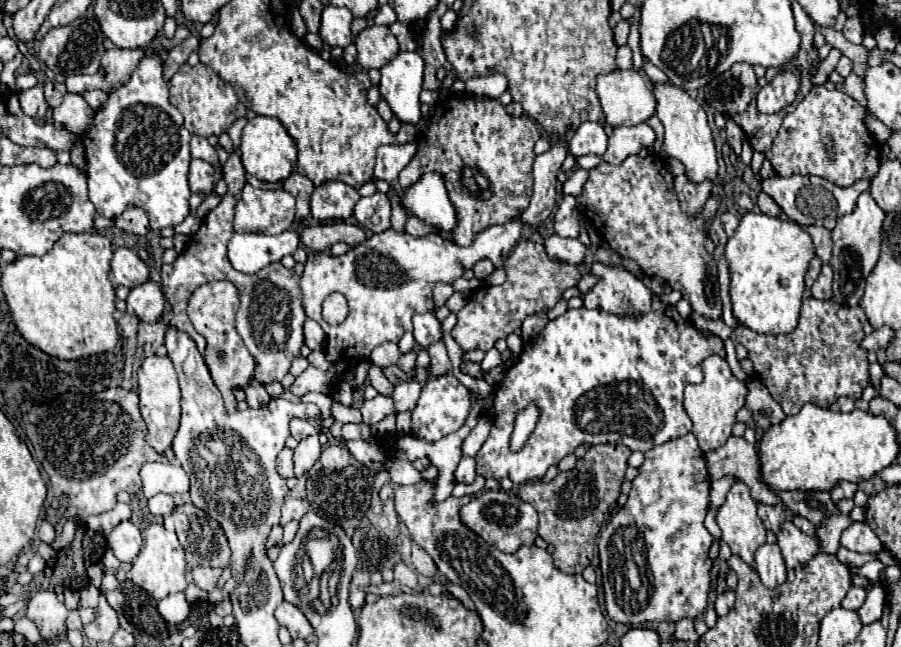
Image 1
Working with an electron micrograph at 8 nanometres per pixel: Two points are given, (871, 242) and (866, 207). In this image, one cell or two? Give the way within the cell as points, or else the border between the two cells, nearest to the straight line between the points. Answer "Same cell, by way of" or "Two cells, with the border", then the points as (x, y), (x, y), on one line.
Same cell, by way of (870, 227)

